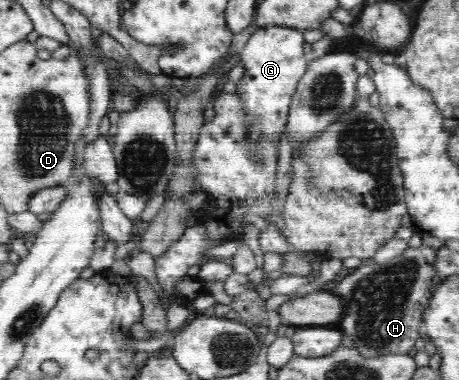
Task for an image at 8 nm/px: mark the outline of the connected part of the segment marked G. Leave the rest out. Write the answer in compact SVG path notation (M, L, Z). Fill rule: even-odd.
M269 25L257 29L243 47L239 60L243 63L245 71L239 84L236 85L236 92L246 111L244 140L250 149L261 141L278 143L281 139L293 101L293 93L310 60L307 53L303 32L282 25Z

